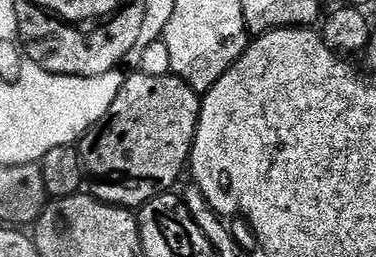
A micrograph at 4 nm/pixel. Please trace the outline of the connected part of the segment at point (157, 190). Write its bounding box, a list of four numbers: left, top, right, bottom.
[77,73,199,208]

